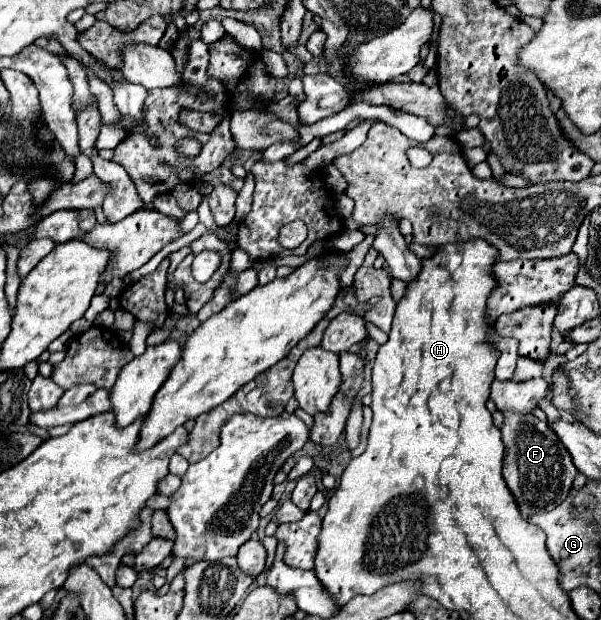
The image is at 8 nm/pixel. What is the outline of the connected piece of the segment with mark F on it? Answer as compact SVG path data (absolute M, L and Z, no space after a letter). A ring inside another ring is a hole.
M509 411L503 415L505 415L505 423L501 427L505 445L503 477L507 487L511 489L523 517L551 511L553 507L557 507L567 499L573 487L577 469L571 461L571 455L559 441L559 437L555 437L553 429L545 421L539 421L535 415L517 415Z

